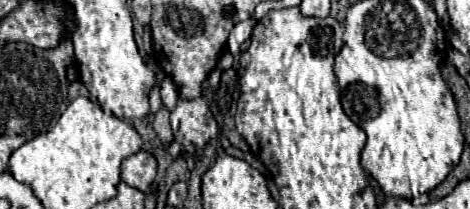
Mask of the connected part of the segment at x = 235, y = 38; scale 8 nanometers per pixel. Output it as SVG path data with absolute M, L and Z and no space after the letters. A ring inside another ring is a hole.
M249 18L249 20L245 20L245 22L239 22L239 24L231 30L231 34L229 34L229 50L231 50L233 56L237 56L237 54L239 54L239 46L241 46L245 40L249 40L253 26L255 26L255 20Z

